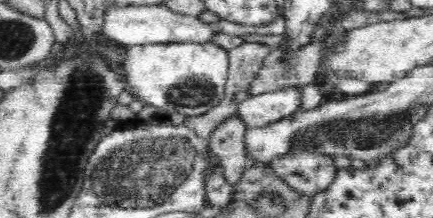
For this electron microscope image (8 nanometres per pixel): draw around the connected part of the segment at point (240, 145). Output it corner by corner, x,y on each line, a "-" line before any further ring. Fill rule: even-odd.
232,117
226,125
222,123
212,136
211,150
222,158
224,181
234,188
242,181
242,173
249,161
244,152
247,145
245,127
237,117

